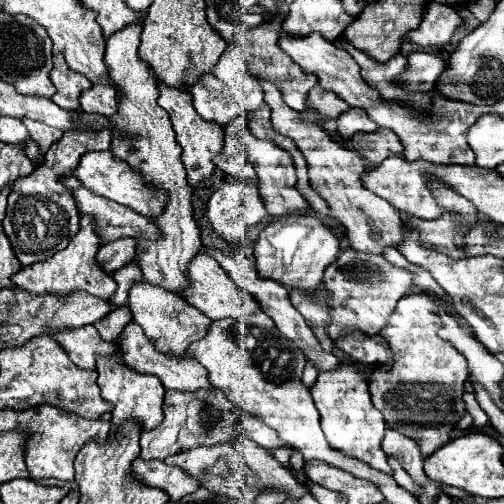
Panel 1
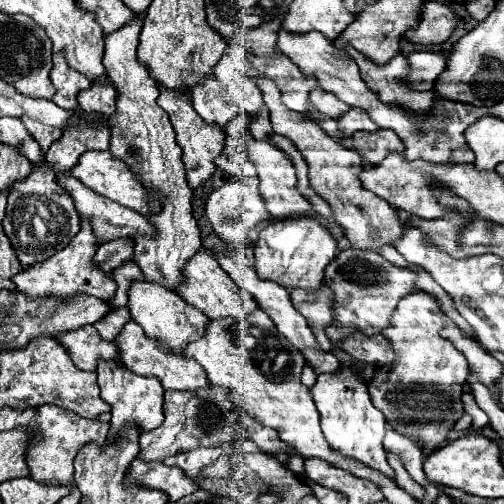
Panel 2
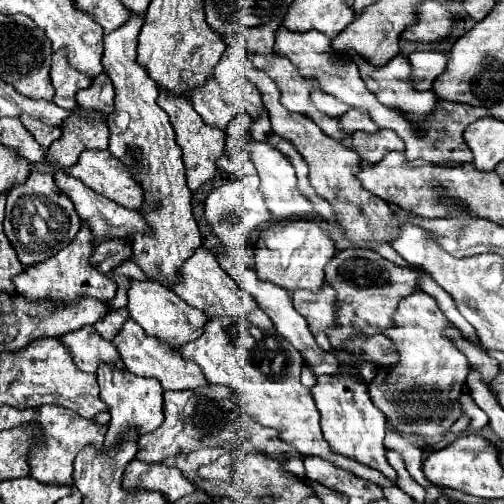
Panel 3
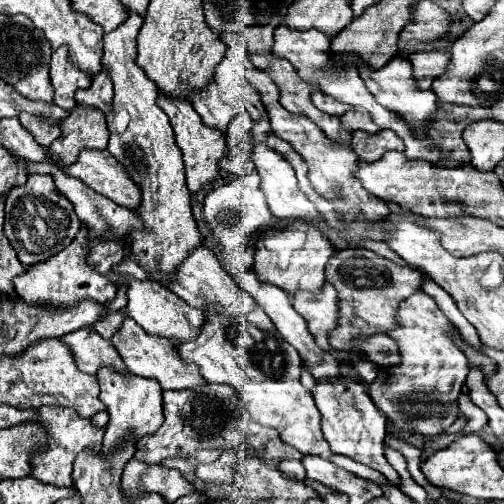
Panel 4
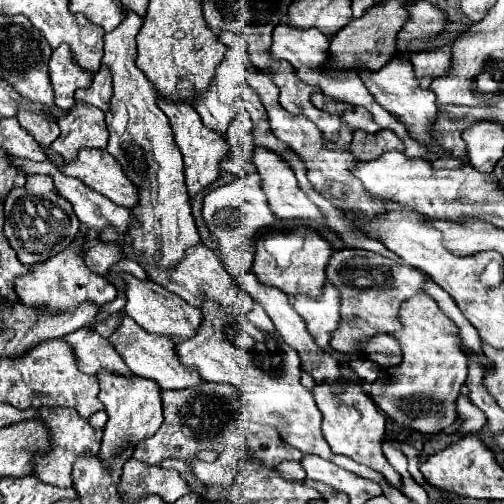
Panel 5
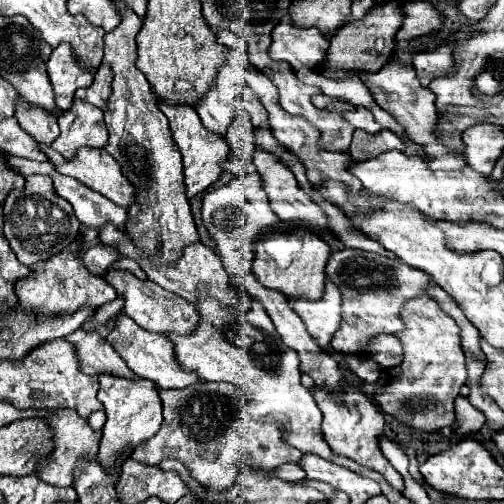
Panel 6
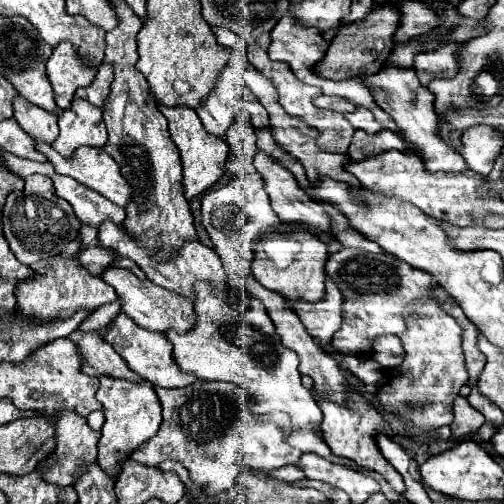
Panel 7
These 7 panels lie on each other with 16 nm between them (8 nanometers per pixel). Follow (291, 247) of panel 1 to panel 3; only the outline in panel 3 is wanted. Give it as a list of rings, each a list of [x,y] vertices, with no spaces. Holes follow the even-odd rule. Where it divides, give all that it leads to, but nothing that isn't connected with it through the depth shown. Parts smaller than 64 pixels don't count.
[[[296,220],[284,226],[276,224],[260,232],[254,244],[254,269],[260,280],[272,282],[288,292],[294,290],[318,292],[324,284],[324,266],[334,254],[336,254],[334,242],[320,230],[316,222]]]

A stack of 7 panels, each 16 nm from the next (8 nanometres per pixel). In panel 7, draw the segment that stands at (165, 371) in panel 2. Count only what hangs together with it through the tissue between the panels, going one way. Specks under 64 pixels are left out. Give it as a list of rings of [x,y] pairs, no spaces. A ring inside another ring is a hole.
[[[120,312],[112,324],[106,328],[106,334],[102,336],[124,360],[126,364],[140,376],[144,376],[146,380],[160,384],[164,388],[180,388],[180,386],[188,386],[196,380],[196,376],[188,376],[184,372],[180,372],[180,368],[176,368],[176,362],[172,360],[172,346],[168,344],[166,336],[162,332],[150,332],[144,330],[140,326],[136,326],[124,312]]]

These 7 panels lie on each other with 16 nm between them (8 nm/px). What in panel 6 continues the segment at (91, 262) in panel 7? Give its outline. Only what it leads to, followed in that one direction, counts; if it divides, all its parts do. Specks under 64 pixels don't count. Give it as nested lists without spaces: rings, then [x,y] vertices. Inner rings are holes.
[[[102,244],[92,246],[92,248],[86,248],[84,252],[80,252],[80,260],[96,276],[102,276],[118,258],[120,258],[120,254],[114,248],[102,246]]]

